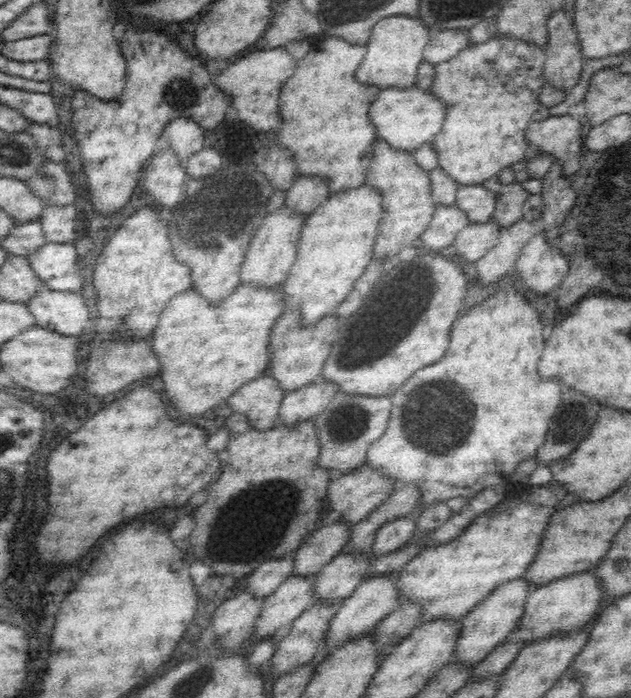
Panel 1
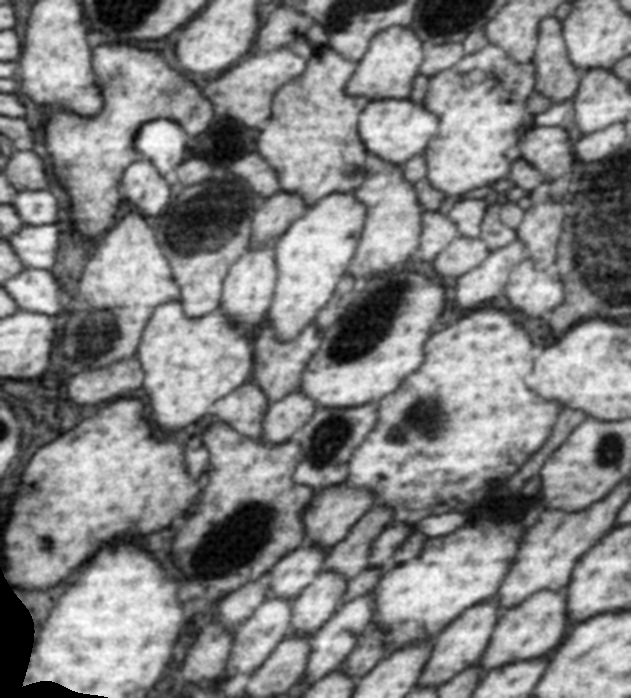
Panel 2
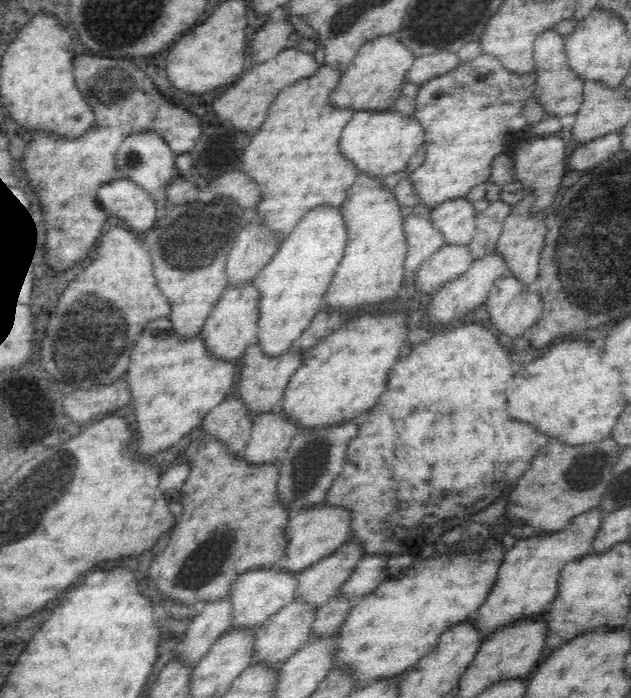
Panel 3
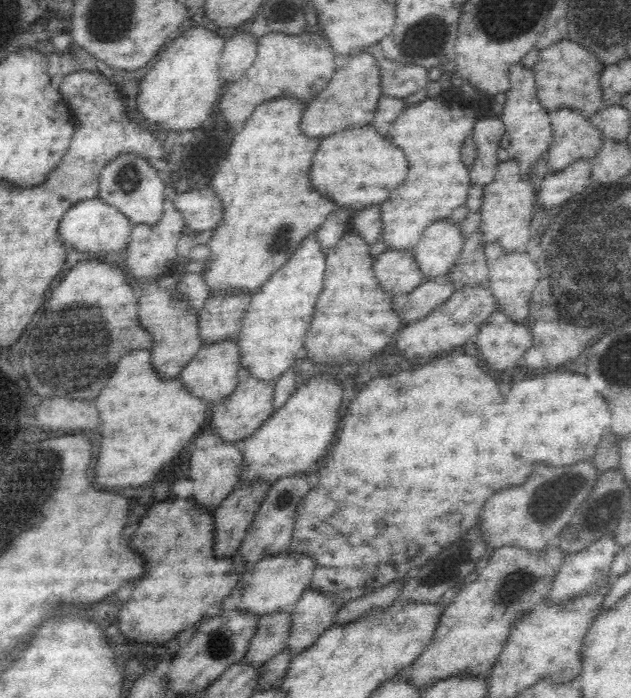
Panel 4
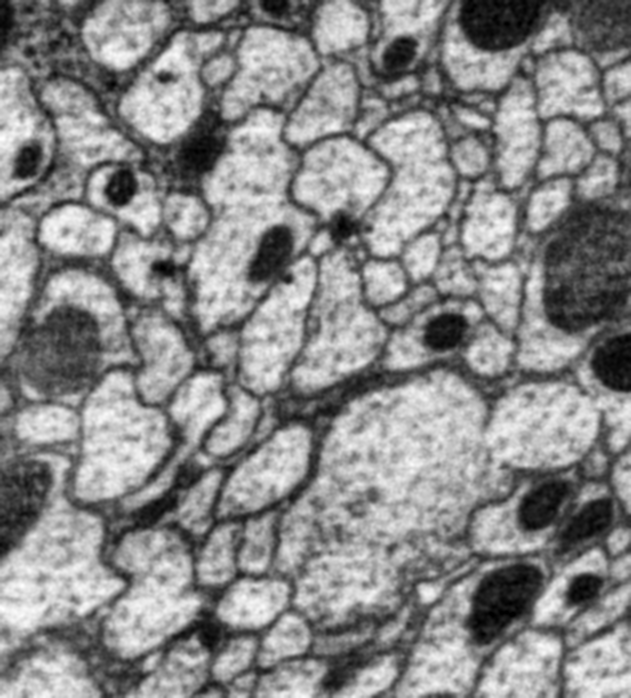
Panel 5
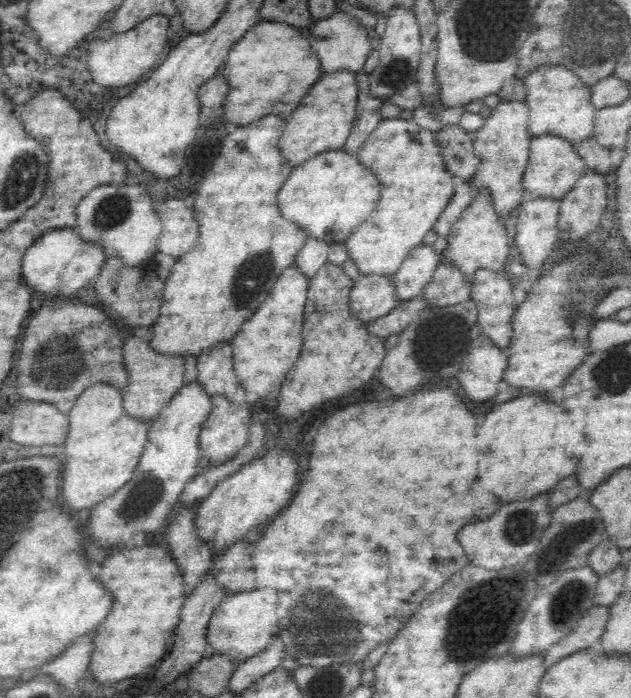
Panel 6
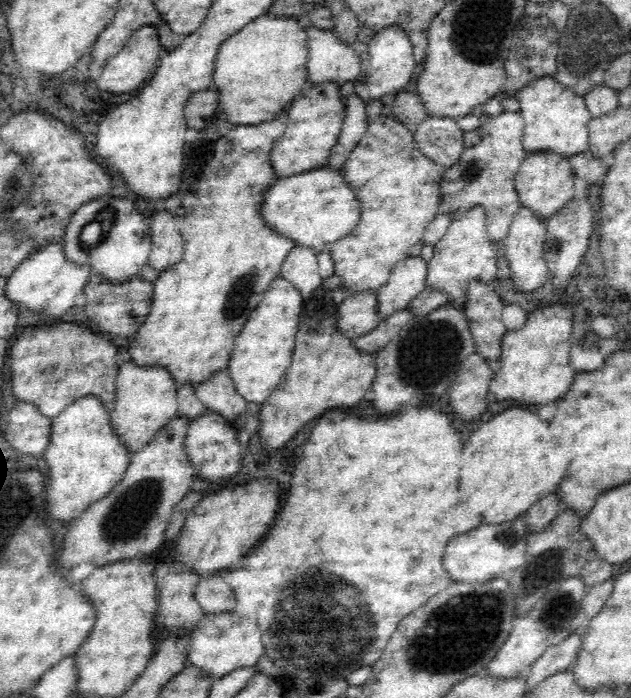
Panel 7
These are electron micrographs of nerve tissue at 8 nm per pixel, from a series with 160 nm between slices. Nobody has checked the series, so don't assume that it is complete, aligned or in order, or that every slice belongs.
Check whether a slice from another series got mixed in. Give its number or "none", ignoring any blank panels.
none

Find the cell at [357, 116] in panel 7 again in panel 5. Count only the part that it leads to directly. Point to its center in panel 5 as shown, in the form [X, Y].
[375, 110]

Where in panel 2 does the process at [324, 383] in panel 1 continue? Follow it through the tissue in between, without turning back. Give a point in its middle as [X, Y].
[285, 418]

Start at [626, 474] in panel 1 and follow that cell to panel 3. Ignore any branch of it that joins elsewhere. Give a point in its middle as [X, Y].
[567, 480]

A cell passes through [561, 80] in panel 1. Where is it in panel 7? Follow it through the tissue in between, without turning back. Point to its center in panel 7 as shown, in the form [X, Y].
[485, 176]

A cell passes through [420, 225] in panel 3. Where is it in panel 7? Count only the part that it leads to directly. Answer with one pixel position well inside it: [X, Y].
[357, 315]

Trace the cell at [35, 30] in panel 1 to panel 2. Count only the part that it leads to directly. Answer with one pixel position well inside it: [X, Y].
[3, 19]

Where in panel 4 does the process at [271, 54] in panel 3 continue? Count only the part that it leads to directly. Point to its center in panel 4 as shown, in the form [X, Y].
[240, 51]

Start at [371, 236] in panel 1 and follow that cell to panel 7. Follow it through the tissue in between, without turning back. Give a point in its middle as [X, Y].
[265, 348]

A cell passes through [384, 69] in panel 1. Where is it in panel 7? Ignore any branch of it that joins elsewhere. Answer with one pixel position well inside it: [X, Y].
[315, 118]

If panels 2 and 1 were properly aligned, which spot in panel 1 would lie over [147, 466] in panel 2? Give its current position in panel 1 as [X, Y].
[146, 467]

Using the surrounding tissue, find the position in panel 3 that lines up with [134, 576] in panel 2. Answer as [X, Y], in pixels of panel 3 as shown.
[133, 577]

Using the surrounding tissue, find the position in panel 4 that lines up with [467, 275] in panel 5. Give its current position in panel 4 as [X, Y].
[471, 278]

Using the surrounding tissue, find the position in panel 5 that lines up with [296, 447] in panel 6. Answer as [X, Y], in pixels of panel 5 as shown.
[292, 453]

